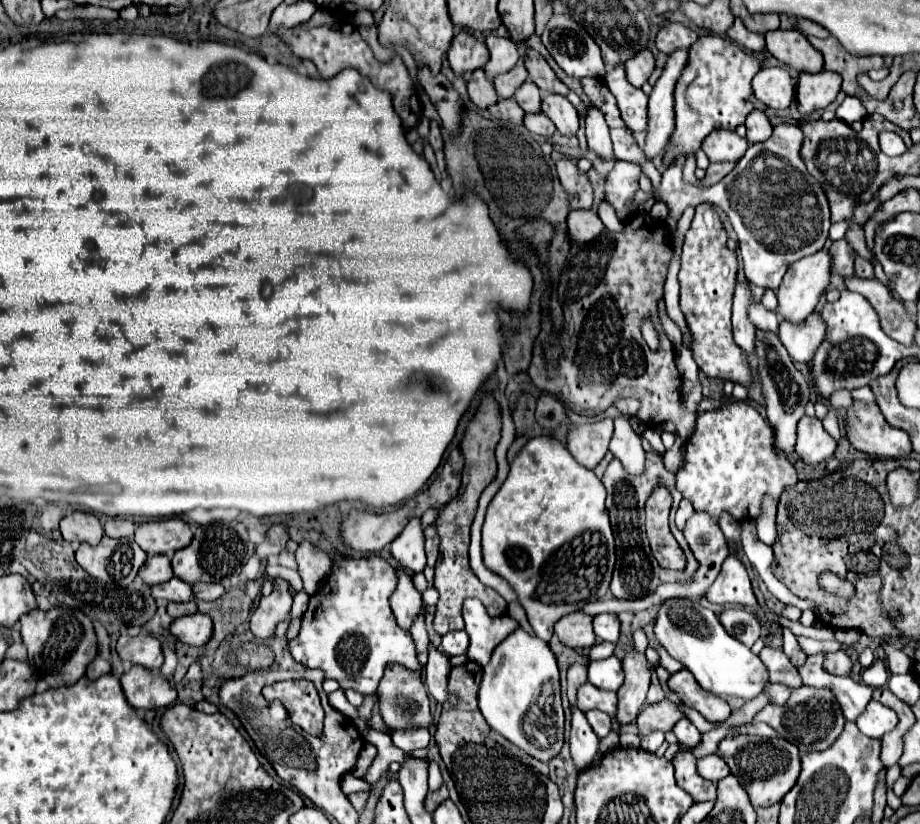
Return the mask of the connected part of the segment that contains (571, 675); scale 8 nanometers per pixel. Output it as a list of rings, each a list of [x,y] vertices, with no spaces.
[[[574,663],[570,669],[568,669],[568,699],[570,699],[570,705],[574,707],[576,705],[576,691],[582,683],[586,683],[586,665],[582,663]]]

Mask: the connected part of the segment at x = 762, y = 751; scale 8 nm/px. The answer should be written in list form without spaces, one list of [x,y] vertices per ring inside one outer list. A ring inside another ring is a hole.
[[[754,735],[724,737],[724,741],[720,741],[718,755],[728,763],[730,771],[744,785],[754,807],[770,807],[782,801],[782,797],[794,787],[800,775],[798,747],[782,737],[776,737],[776,739],[754,737]]]

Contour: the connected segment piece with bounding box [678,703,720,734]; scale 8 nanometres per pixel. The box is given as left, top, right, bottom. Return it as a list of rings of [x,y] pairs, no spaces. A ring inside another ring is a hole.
[[[679,704],[679,709],[684,713],[685,717],[687,717],[700,731],[701,734],[712,730],[714,727],[717,727],[720,723],[710,723],[698,711],[693,708],[689,708],[684,704]]]

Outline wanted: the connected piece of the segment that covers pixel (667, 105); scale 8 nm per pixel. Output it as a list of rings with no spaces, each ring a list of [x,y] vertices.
[[[676,49],[674,53],[670,53],[662,77],[652,87],[648,103],[648,135],[644,149],[648,159],[662,151],[674,133],[674,85],[676,79],[682,75],[686,63],[688,49]]]

